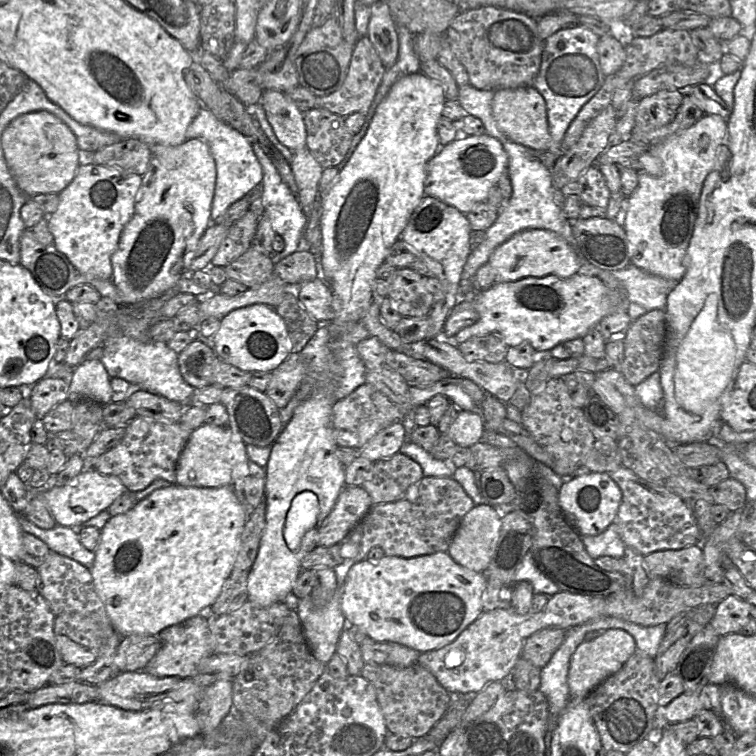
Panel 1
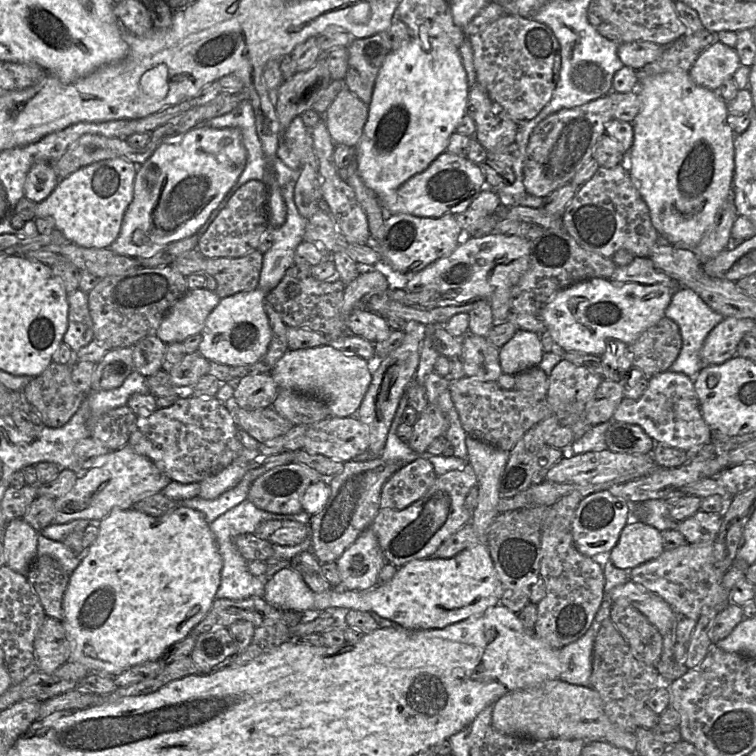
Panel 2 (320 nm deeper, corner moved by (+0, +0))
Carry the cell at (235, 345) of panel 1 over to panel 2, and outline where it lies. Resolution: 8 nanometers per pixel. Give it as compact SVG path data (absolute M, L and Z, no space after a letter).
M255 289L221 299L205 321L198 352L209 362L227 366L253 364L262 358L271 341L271 329L263 308L265 296Z

